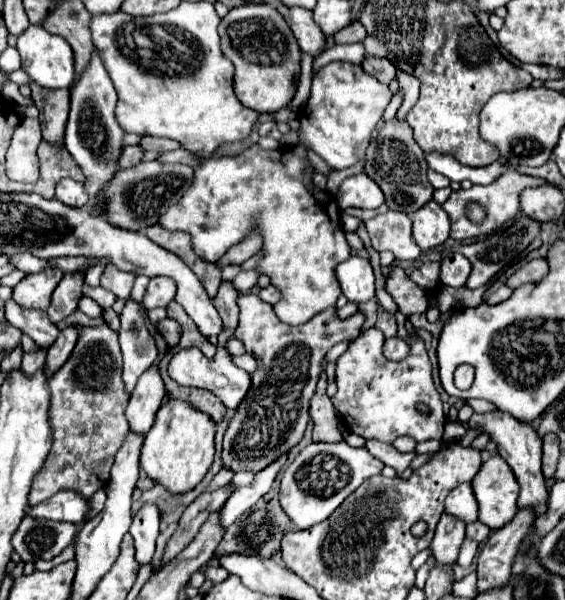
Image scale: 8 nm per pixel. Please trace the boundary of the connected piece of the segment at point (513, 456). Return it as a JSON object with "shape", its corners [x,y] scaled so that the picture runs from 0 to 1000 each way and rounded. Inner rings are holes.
{"shape":[[[873,683],[858,690],[837,690],[834,700],[827,703],[830,713],[848,713],[851,720],[865,723],[865,730],[880,740],[880,757],[904,777],[922,820],[919,820],[919,847],[929,843],[947,843],[950,857],[961,857],[968,850],[968,830],[972,817],[965,810],[965,797],[958,790],[958,730],[950,717],[943,717],[940,707],[922,707],[922,700],[908,697],[901,687],[890,683]]]}

